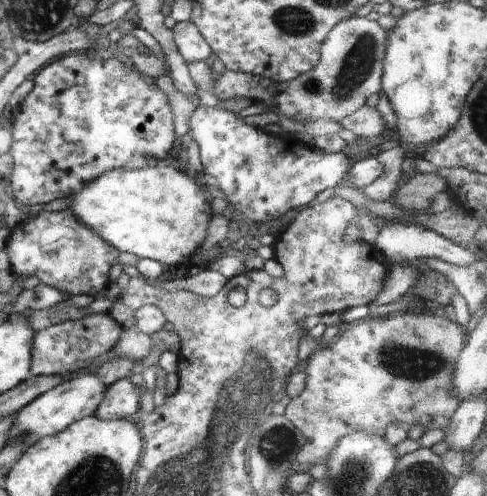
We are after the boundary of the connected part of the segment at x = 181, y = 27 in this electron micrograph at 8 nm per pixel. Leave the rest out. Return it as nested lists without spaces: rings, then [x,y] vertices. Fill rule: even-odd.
[[[191,21],[176,23],[172,32],[176,48],[186,63],[210,61],[213,58],[210,45]]]

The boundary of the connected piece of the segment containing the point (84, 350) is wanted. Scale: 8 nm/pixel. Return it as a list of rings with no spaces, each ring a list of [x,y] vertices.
[[[94,313],[79,321],[64,321],[34,334],[30,372],[33,376],[70,376],[100,360],[120,340],[124,328],[109,313]]]

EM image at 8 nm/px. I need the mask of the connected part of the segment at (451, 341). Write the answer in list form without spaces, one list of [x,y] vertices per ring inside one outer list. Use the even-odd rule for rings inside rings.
[[[409,310],[397,316],[369,315],[350,326],[345,325],[333,343],[314,350],[306,361],[306,388],[290,400],[285,417],[305,438],[301,452],[292,463],[294,473],[309,473],[316,464],[326,464],[328,456],[341,438],[354,430],[378,432],[386,436],[386,430],[394,422],[400,422],[406,430],[421,425],[427,430],[450,426],[451,418],[461,403],[452,388],[454,370],[464,348],[464,334],[458,323],[446,317]]]

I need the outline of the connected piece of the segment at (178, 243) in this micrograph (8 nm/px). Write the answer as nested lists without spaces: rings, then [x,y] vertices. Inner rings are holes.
[[[166,163],[136,170],[116,168],[74,192],[74,196],[69,198],[69,210],[78,220],[82,220],[82,224],[94,230],[94,234],[98,234],[119,252],[130,252],[140,258],[154,259],[168,267],[187,266],[191,255],[202,248],[208,222],[214,215],[209,203],[211,198],[204,188],[196,184],[193,175],[192,172],[184,172]]]

